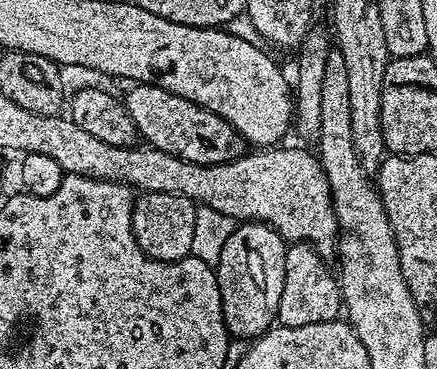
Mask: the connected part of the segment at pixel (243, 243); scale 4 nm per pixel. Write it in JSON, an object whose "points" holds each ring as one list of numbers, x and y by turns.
{"points":[[242,222,235,227,232,238,224,245,220,254,220,262,216,266,218,285,224,306,224,320,231,337,257,338,275,327,280,306,280,294,284,294,284,258,286,257,287,241,274,228,257,222]]}

